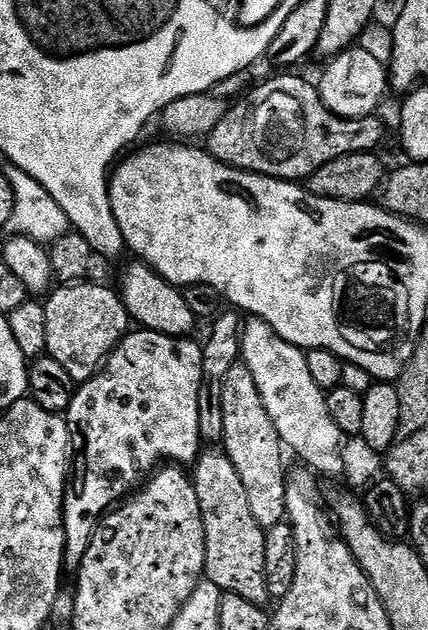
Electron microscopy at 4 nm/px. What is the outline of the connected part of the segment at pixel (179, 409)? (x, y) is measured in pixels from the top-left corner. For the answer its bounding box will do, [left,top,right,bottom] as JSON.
[63,328,203,558]

